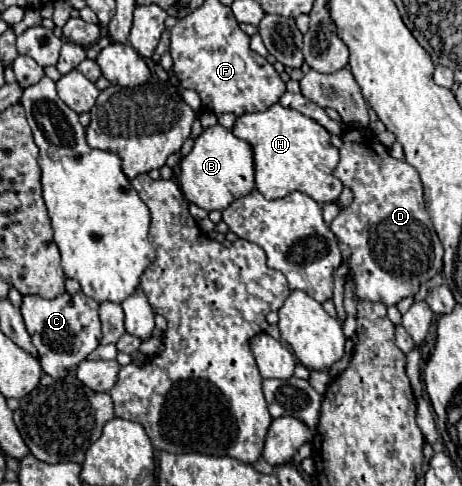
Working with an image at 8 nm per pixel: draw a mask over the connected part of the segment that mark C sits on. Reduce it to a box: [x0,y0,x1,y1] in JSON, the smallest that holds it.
[22,292,102,378]

